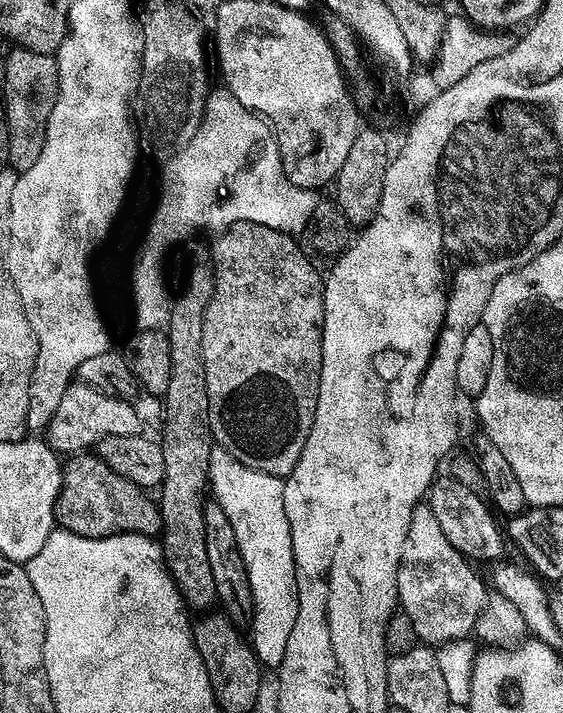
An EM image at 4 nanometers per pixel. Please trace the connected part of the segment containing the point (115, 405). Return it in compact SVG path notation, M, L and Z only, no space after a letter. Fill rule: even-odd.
M73 382L62 394L62 402L58 402L58 410L54 410L50 418L46 439L57 454L84 454L108 438L138 436L141 432L142 425L133 405L117 396L107 396L104 392L89 388L87 384Z

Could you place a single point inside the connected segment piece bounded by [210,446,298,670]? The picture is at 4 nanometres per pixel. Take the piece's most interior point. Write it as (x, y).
(254, 502)

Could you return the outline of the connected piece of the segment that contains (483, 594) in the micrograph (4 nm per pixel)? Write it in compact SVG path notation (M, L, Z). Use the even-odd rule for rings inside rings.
M427 503L417 504L410 514L410 530L406 530L406 542L402 546L402 558L396 575L396 598L399 611L410 618L416 639L421 645L443 646L473 635L475 623L489 600L490 592L485 581L483 584L470 567L460 551L450 546L450 538L442 534L442 526L438 526L434 510Z

